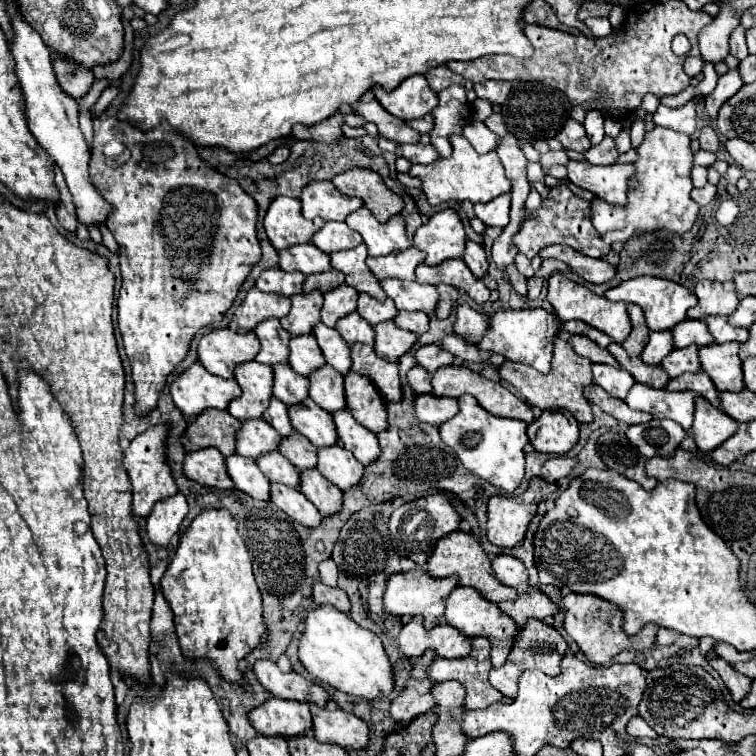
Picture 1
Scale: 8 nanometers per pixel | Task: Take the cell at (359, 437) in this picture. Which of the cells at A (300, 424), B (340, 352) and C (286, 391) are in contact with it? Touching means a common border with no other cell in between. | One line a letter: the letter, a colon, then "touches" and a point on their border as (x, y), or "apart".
A: touches (335, 428)
B: apart
C: apart

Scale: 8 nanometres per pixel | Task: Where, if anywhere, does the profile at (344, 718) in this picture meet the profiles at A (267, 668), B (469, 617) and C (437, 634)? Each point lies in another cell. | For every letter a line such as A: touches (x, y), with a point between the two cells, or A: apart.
A: touches (318, 706)
B: apart
C: apart

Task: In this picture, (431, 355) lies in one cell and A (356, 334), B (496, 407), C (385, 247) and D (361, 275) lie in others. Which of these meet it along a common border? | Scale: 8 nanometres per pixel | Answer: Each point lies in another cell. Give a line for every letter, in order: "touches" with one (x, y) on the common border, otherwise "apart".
A: apart
B: touches (444, 365)
C: apart
D: apart

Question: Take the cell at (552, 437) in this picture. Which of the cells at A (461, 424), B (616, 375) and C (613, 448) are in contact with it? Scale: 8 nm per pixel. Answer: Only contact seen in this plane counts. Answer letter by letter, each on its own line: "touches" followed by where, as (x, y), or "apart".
A: touches (527, 433)
B: apart
C: apart

